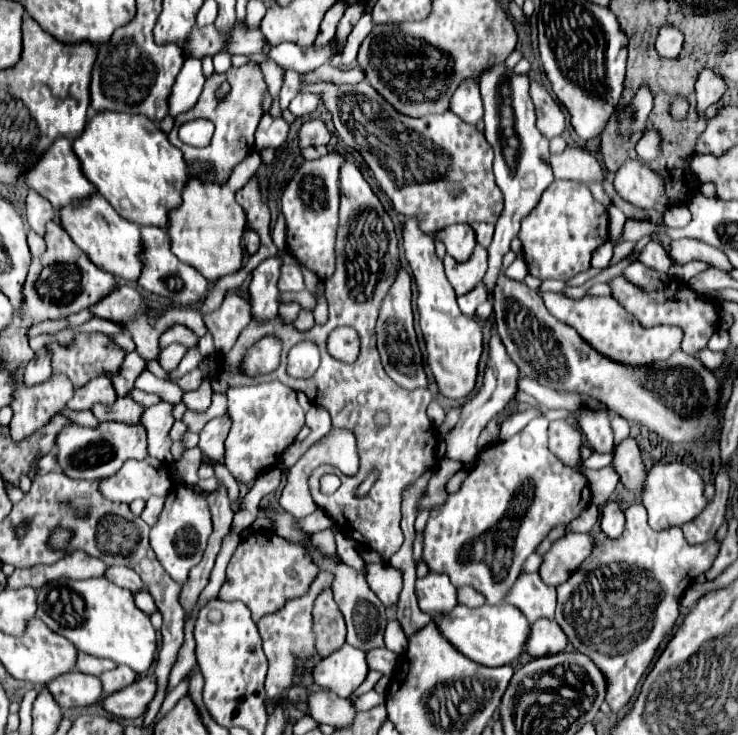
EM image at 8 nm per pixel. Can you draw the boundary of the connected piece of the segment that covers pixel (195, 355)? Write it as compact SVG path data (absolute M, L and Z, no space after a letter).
M189 347L189 349L187 349L187 353L185 353L185 357L181 359L179 367L171 373L171 377L173 377L173 379L177 379L177 377L181 377L181 375L185 375L185 373L193 371L193 369L199 365L199 361L201 361L201 359L203 359L203 357L201 357L201 353L199 353L199 347Z

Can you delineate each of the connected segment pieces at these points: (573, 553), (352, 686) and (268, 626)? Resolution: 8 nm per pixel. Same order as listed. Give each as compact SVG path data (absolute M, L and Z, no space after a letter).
M567 533L561 539L553 541L539 567L541 579L553 587L565 583L569 575L581 565L581 561L591 553L591 547L591 533Z
M343 645L339 651L319 661L313 669L313 679L321 689L335 691L339 697L349 697L367 677L369 665L365 653Z
M319 571L317 579L313 581L311 589L307 595L297 597L293 601L287 601L285 607L273 615L267 615L259 621L259 633L263 639L263 651L269 659L269 671L267 671L267 697L275 699L281 697L293 681L293 671L295 671L295 657L304 659L307 656L315 654L315 634L313 633L312 611L317 593L321 593L321 589L331 589L333 583L333 575Z

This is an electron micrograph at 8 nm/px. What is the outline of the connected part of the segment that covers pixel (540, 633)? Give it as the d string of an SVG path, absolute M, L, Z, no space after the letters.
M539 619L531 625L529 641L525 643L525 651L531 657L543 657L543 655L555 655L559 651L565 651L565 633L555 621Z

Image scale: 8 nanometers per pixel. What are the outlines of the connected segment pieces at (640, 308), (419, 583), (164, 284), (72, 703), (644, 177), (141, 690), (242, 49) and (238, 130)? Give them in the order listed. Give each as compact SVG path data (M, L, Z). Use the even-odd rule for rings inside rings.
M615 277L609 281L609 285L613 287L613 297L629 311L633 313L639 323L643 327L655 327L655 325L677 325L679 329L683 329L683 341L681 341L681 349L689 355L695 355L699 349L707 347L707 341L711 339L711 335L717 329L719 323L719 315L717 309L711 301L697 297L693 291L685 289L685 291L677 291L675 297L665 299L667 297L667 289L657 295L657 293L645 293L639 287L631 285L629 281L625 281L623 277Z
M429 571L425 577L419 577L415 581L415 595L421 611L429 613L431 617L449 613L457 605L455 587L443 573Z
M141 227L141 247L143 249L141 249L139 257L141 257L141 263L143 263L143 273L137 279L139 287L147 289L149 293L173 299L179 305L193 305L193 303L203 299L209 281L197 269L179 261L171 253L169 235L167 235L165 229L161 229L161 227Z
M81 671L65 673L65 677L57 677L47 685L53 699L63 709L81 709L89 707L101 697L101 681L93 675L85 675Z
M629 159L615 173L615 191L621 199L639 209L655 209L665 213L669 199L665 197L665 179L639 159Z
M147 675L135 681L133 685L111 693L109 697L103 697L101 705L107 713L119 719L135 719L145 713L149 701L155 695L155 677Z
M235 21L235 29L231 33L231 39L229 39L229 51L233 55L253 55L253 53L259 53L263 47L265 47L267 39L265 35L261 33L261 29L253 29L253 31L247 31L243 21Z
M245 65L245 67L233 67L229 73L225 75L217 75L213 73L207 81L204 83L203 91L192 109L181 113L175 117L175 127L173 131L169 133L169 141L179 147L183 151L183 157L187 161L211 161L213 166L209 172L201 173L199 177L203 183L225 183L227 177L230 176L233 167L237 163L241 163L251 151L254 150L255 138L254 134L257 129L257 125L263 117L263 111L261 111L261 97L263 93L267 91L267 85L263 81L263 75L261 75L261 69L259 65ZM221 81L229 81L231 89L229 93L223 99L218 99L215 95L218 87L221 87ZM205 118L213 121L215 124L215 131L211 139L211 143L203 149L197 149L197 147L189 147L185 145L179 137L177 137L177 131L183 123L187 121Z

